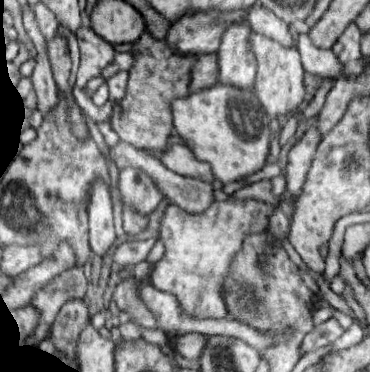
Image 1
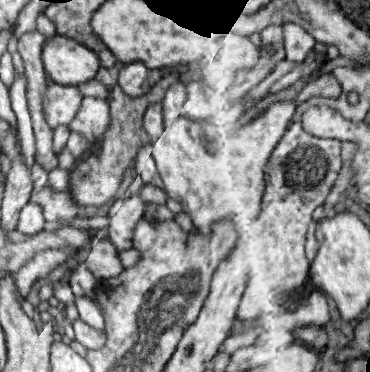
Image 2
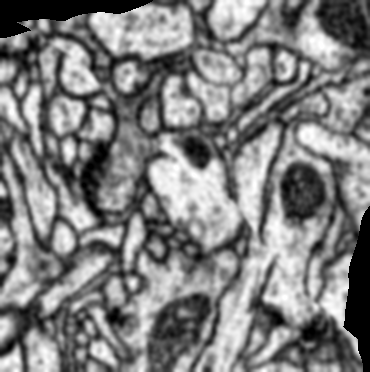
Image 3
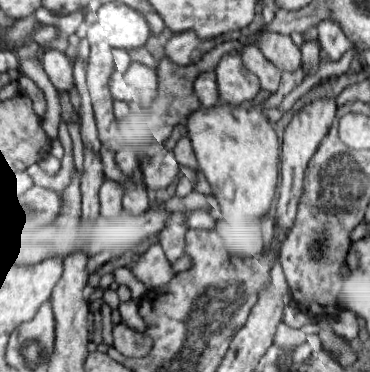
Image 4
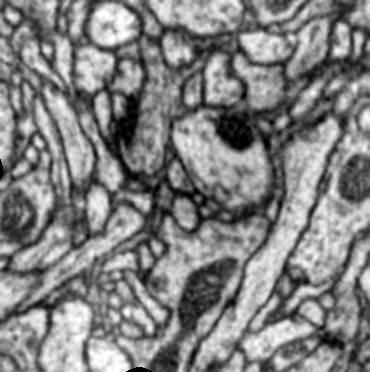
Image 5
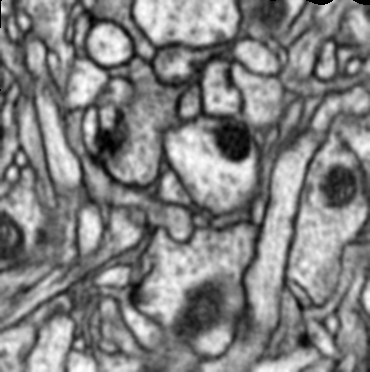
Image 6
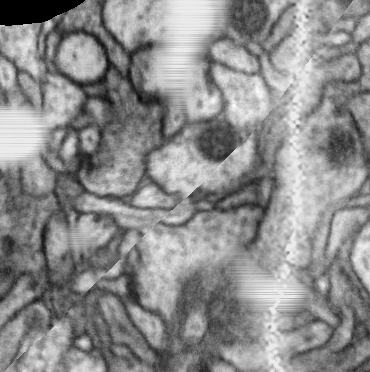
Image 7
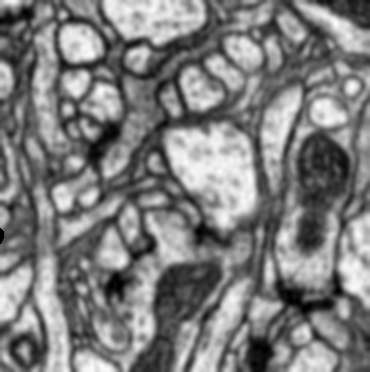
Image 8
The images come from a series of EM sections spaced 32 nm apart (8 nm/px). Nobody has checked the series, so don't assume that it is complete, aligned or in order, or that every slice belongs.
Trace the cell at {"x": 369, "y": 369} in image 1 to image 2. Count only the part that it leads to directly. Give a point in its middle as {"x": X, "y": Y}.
{"x": 361, "y": 369}

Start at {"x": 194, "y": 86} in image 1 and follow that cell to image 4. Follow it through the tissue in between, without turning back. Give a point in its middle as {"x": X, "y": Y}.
{"x": 205, "y": 85}

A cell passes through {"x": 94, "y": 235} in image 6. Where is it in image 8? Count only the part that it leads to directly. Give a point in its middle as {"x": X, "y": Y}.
{"x": 64, "y": 193}

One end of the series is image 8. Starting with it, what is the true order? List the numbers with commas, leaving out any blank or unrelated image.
8, 4, 2, 3, 5, 6, 7, 1

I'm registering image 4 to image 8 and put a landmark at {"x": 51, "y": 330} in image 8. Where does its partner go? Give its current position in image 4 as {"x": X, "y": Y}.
{"x": 64, "y": 333}

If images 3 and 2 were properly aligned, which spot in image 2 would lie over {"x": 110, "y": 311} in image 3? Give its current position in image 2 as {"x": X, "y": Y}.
{"x": 98, "y": 280}

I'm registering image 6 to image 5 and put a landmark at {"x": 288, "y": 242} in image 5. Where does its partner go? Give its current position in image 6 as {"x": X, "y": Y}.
{"x": 280, "y": 253}

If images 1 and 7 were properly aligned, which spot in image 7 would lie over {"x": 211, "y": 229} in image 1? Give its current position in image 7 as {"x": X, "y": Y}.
{"x": 194, "y": 240}

